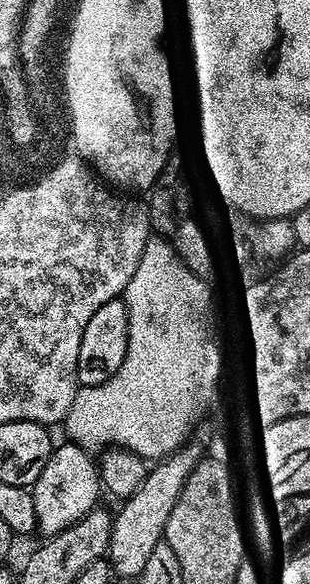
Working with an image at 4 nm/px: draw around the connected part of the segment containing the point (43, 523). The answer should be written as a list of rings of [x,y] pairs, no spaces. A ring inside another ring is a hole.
[[[64,442],[64,447],[56,446],[51,452],[51,456],[45,461],[37,481],[30,488],[33,513],[35,514],[35,526],[38,534],[43,537],[50,537],[59,531],[64,531],[69,525],[73,525],[78,519],[87,514],[96,506],[95,498],[101,495],[99,486],[99,473],[94,462],[86,459],[88,457],[74,443]]]

